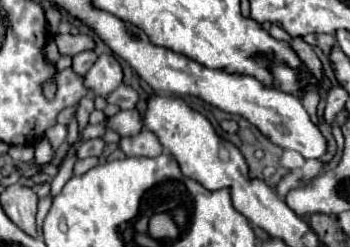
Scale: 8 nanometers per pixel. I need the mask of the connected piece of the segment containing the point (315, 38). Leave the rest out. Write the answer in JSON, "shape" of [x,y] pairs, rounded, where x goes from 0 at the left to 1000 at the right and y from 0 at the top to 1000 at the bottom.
{"shape":[[[874,142],[869,158],[874,158],[886,182],[909,182],[931,223],[937,223],[943,190],[954,182],[954,150],[949,150],[949,142]]]}

